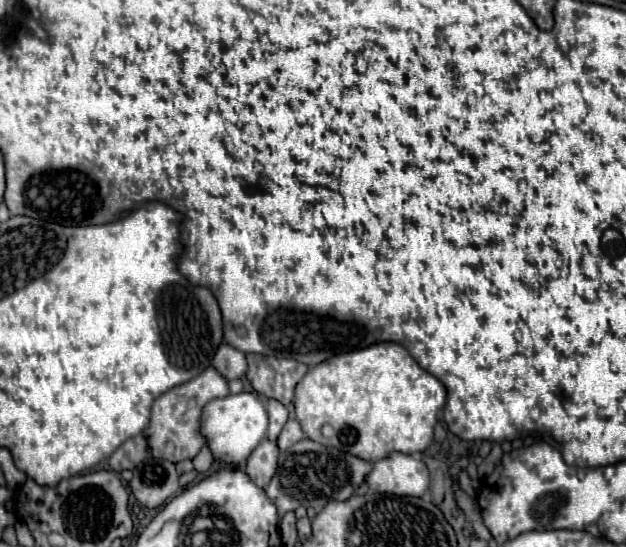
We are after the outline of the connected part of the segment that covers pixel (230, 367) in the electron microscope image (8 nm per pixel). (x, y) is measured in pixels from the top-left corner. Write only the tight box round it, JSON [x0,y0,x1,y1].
[212,343,248,381]

